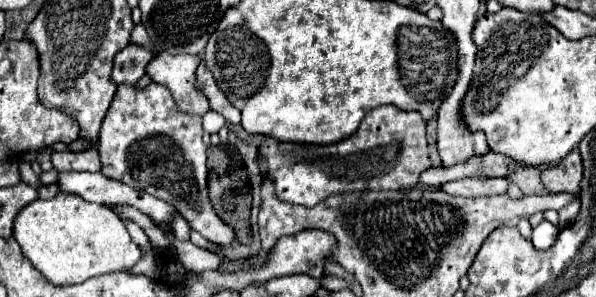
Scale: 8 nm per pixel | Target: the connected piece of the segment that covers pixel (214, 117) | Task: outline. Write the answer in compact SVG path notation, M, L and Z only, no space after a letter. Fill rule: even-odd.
M209 110L203 117L202 117L202 126L205 132L209 134L214 134L219 131L219 129L224 126L226 123L224 117L215 112L213 110Z

